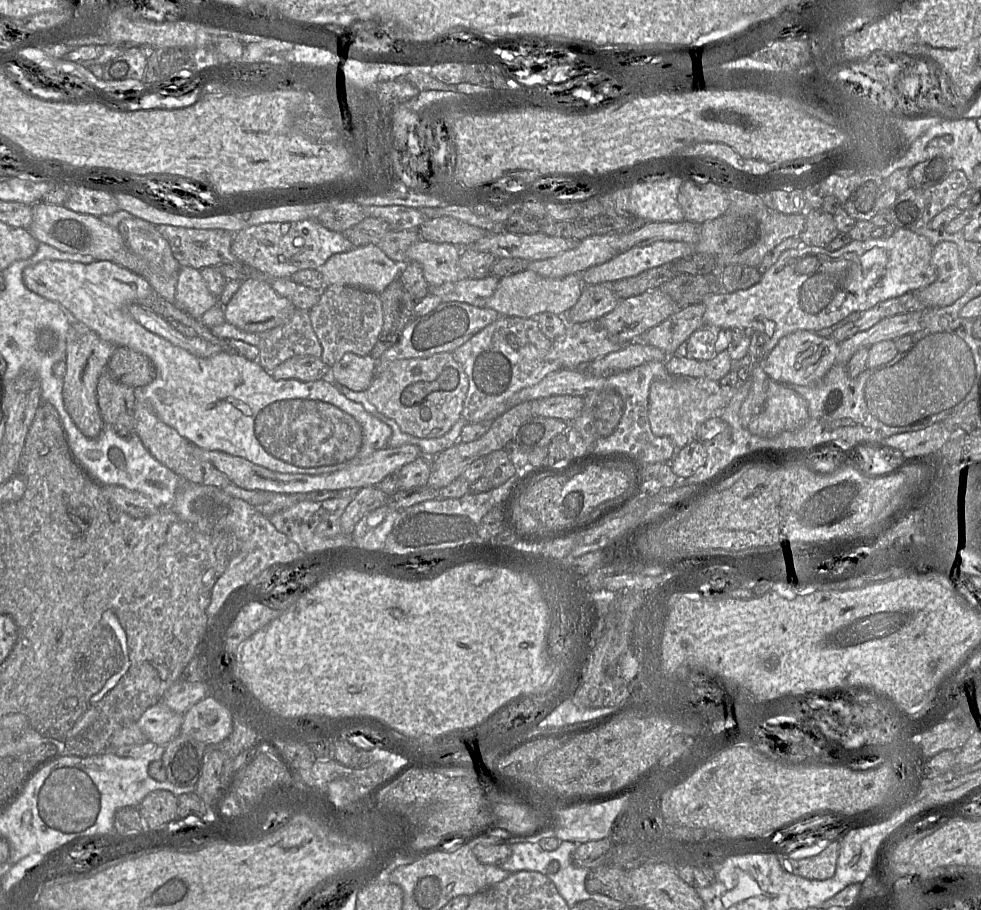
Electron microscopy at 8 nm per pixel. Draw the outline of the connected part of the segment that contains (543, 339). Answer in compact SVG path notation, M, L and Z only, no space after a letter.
M501 316L454 350L453 357L462 365L469 380L461 418L467 424L491 423L495 420L493 411L499 405L507 404L518 391L535 385L548 374L562 369L562 365L558 361L549 361L551 348L552 340L543 334L535 318Z

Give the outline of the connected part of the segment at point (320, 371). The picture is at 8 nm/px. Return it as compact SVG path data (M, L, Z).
M301 355L291 357L270 372L275 380L296 379L303 382L330 377L331 367L320 357Z

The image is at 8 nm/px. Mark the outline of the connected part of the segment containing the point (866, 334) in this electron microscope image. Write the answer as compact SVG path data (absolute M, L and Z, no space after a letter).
M902 313L887 317L871 328L854 334L839 343L834 365L846 365L860 348L870 348L880 341L895 340L903 335L913 335L921 329L921 314Z

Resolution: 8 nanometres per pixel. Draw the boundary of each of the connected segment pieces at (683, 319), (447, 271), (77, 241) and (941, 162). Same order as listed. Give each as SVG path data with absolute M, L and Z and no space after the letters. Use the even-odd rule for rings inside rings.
M697 303L678 309L676 313L668 317L659 325L645 332L639 340L634 342L642 342L661 349L667 356L676 355L677 349L698 329L704 326L703 315L705 306L703 303Z
M419 239L406 250L406 261L418 262L425 280L431 286L466 279L460 266L460 250L451 243L437 243Z
M36 202L32 204L32 222L29 230L38 242L44 242L63 252L89 255L96 261L108 260L145 278L156 295L174 304L178 274L163 271L128 249L117 228L103 223L99 217L77 213L64 205Z
M943 157L927 159L910 169L909 186L925 190L945 180L953 170L949 159Z

